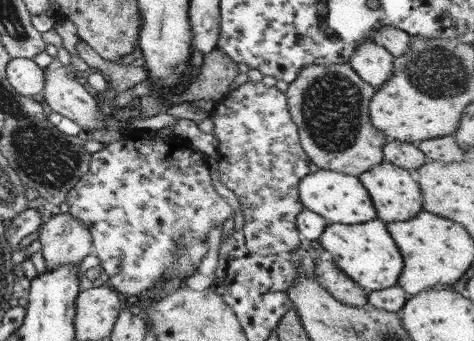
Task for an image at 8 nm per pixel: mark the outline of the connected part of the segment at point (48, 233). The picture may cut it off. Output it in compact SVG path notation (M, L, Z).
M68 212L51 215L38 228L46 270L59 265L78 265L92 252L92 238L87 227Z

